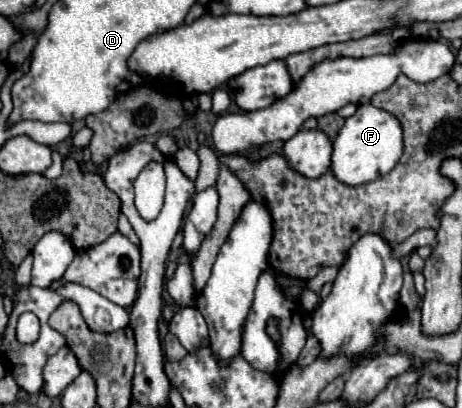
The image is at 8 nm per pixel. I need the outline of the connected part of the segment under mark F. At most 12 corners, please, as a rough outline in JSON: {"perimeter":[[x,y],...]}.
{"perimeter":[[361,104],[333,140],[345,186],[385,176],[403,152],[399,120]]}

